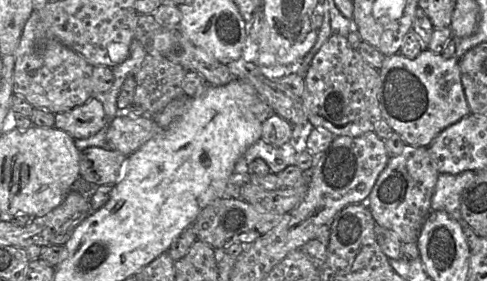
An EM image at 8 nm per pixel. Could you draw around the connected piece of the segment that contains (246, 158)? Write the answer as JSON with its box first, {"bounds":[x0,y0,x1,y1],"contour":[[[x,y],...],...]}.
{"bounds":[233,138,297,182],"contour":[[[261,138],[253,143],[238,159],[234,166],[233,175],[239,178],[240,182],[245,182],[250,172],[250,164],[256,158],[263,159],[271,172],[277,174],[288,166],[296,165],[297,156],[296,149],[289,142],[278,147],[265,142]]]}

